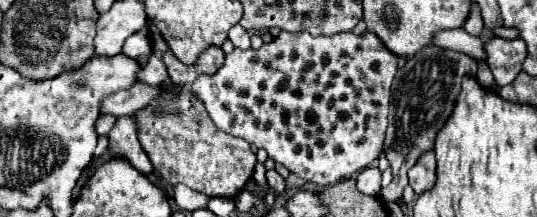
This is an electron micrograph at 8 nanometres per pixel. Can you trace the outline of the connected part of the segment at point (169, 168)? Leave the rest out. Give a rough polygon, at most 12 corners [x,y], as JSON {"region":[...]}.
{"region":[[188,86],[136,112],[170,186],[234,198],[250,144],[218,130]]}

